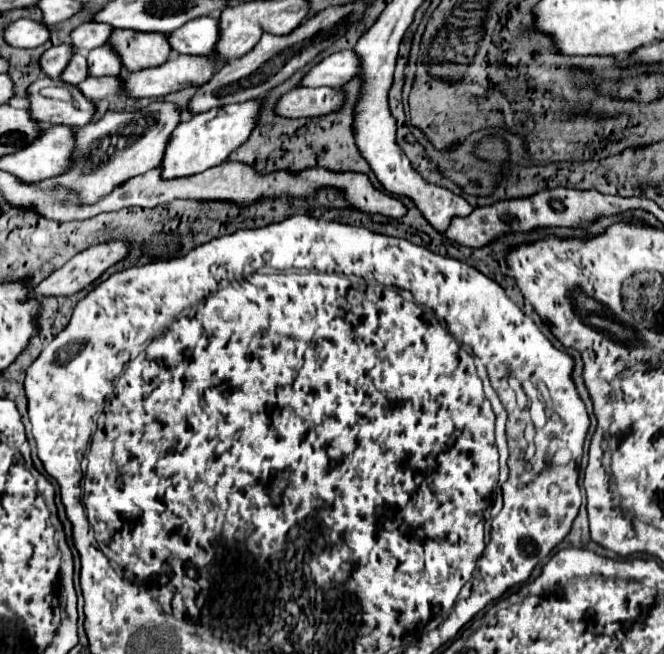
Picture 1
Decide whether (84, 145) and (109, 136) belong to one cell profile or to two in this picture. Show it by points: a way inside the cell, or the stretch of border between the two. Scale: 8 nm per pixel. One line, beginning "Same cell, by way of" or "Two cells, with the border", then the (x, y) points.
Same cell, by way of (99, 153)

